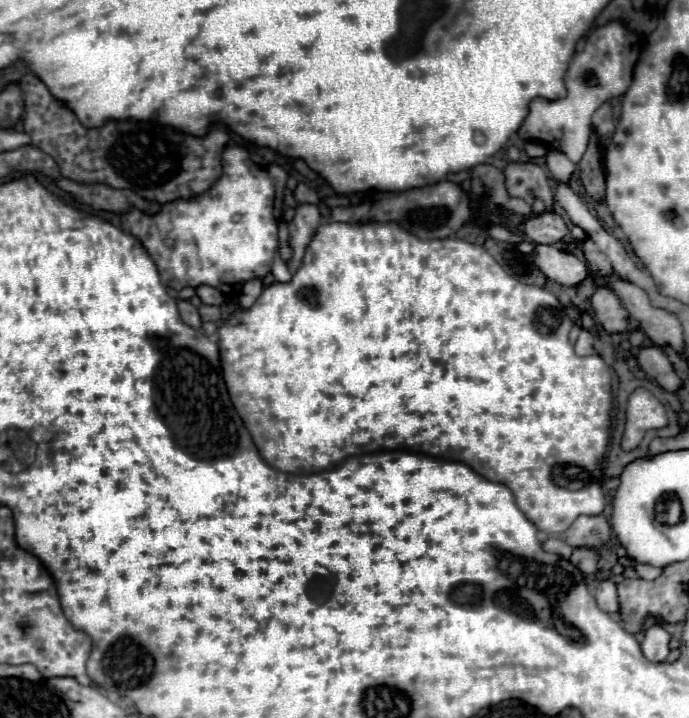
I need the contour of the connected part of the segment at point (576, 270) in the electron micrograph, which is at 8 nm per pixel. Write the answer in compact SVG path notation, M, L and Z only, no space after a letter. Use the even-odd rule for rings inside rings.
M536 244L532 258L534 264L544 272L544 276L564 286L574 286L582 282L588 274L588 268L582 260L556 246Z

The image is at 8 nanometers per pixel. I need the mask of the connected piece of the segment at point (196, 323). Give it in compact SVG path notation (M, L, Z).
M178 300L178 310L180 310L180 318L184 324L200 330L202 328L202 320L198 316L198 310L188 302L188 300Z

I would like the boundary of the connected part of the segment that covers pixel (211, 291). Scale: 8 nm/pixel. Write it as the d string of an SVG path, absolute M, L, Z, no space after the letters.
M200 286L196 288L196 294L200 296L200 300L204 304L210 304L210 306L220 306L224 302L224 294L216 288L208 288L208 286Z

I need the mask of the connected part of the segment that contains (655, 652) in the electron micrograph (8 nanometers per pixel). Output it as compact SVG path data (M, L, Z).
M650 626L644 634L644 640L642 640L642 654L650 660L650 662L664 662L670 648L668 648L668 642L670 642L670 634L662 628L662 626Z

